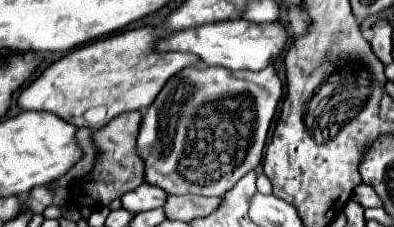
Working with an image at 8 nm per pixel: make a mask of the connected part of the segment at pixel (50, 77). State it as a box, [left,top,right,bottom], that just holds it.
[18,27,202,131]

